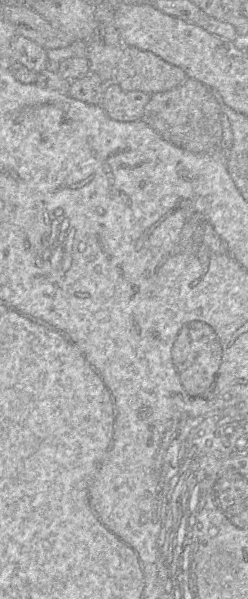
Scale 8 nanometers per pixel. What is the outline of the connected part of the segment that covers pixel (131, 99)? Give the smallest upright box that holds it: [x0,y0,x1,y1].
[100,82,151,120]

